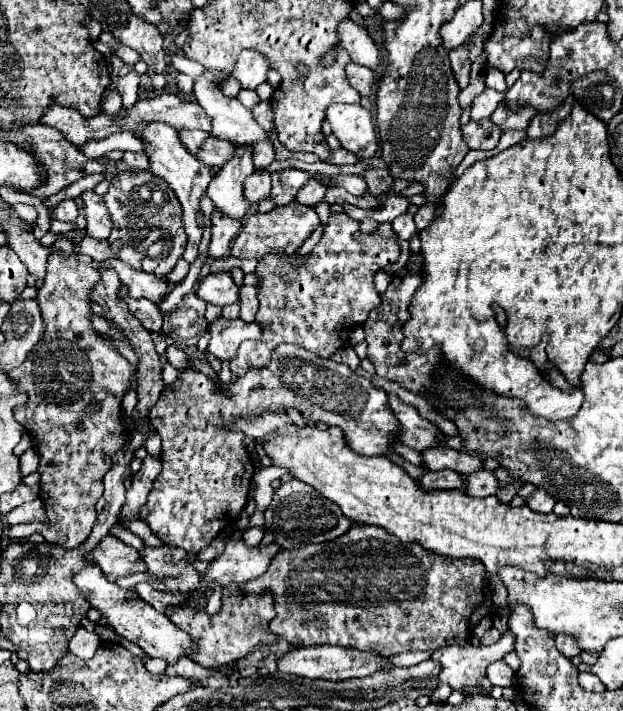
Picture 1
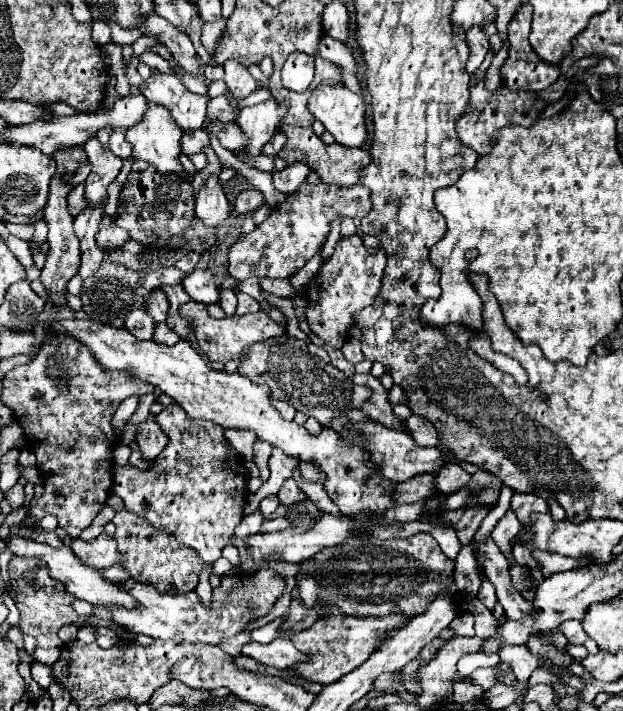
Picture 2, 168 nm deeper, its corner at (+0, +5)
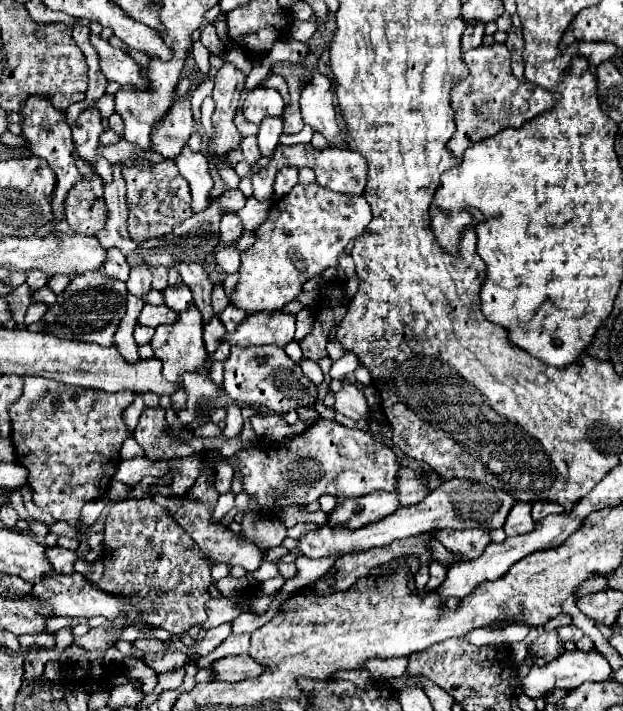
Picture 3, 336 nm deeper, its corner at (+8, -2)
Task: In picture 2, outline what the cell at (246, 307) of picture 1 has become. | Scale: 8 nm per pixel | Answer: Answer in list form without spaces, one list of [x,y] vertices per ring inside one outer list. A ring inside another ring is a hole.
[[[236,291],[236,297],[238,297],[238,309],[236,309],[236,315],[256,313],[256,311],[260,311],[260,309],[262,309],[262,307],[260,307],[260,303],[258,303],[254,297],[250,297],[250,295],[242,293],[242,291]]]

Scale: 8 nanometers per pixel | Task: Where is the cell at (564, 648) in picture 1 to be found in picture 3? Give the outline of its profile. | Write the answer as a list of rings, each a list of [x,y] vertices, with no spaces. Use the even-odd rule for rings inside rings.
[[[574,624],[560,626],[560,628],[556,628],[556,632],[558,632],[558,636],[560,636],[562,640],[572,640],[572,642],[578,642],[578,640],[584,636],[582,630],[578,630]]]

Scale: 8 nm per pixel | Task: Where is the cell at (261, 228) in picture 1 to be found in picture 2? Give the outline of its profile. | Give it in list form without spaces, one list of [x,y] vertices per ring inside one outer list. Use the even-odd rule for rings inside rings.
[[[304,183],[300,191],[272,208],[270,217],[260,223],[252,233],[238,237],[238,241],[228,251],[228,273],[244,281],[248,277],[270,277],[270,279],[288,279],[298,269],[306,265],[306,261],[318,251],[318,247],[326,241],[330,233],[330,221],[334,215],[362,219],[370,213],[372,201],[370,193],[364,185],[338,187],[338,185],[308,185]],[[350,197],[350,203],[348,203]],[[348,205],[352,211],[348,211]]]

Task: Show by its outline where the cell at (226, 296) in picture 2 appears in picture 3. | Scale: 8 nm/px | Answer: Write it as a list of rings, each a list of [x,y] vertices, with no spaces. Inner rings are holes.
[[[214,284],[214,290],[212,290],[212,308],[214,308],[214,312],[216,314],[222,312],[228,304],[230,304],[230,300],[224,294],[224,286],[222,284]]]

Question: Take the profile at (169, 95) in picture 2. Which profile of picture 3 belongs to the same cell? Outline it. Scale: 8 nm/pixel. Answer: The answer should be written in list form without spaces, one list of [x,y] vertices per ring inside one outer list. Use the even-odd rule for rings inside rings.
[[[90,36],[90,44],[96,48],[100,58],[100,70],[108,80],[124,84],[144,84],[144,76],[140,76],[140,66],[120,48],[108,44],[108,40],[100,36]]]

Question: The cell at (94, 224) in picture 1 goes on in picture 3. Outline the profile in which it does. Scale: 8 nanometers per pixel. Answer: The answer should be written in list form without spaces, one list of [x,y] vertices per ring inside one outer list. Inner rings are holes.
[[[110,248],[108,250],[108,264],[104,264],[104,268],[100,268],[100,272],[126,282],[128,274],[130,274],[130,264],[126,262],[124,254],[118,248]]]

